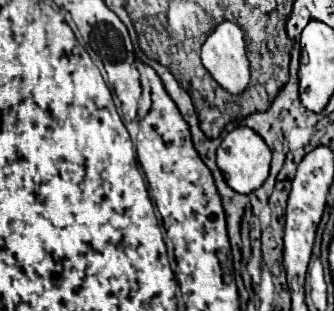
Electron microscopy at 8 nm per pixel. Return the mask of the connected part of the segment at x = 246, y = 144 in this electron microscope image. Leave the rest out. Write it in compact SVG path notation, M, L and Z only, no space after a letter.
M239 126L239 128L231 130L223 138L221 146L217 148L217 166L223 172L225 182L235 192L241 192L241 194L253 192L255 188L259 188L265 182L265 178L269 176L269 164L271 164L269 146L265 144L265 140L255 130L251 130L247 126Z

